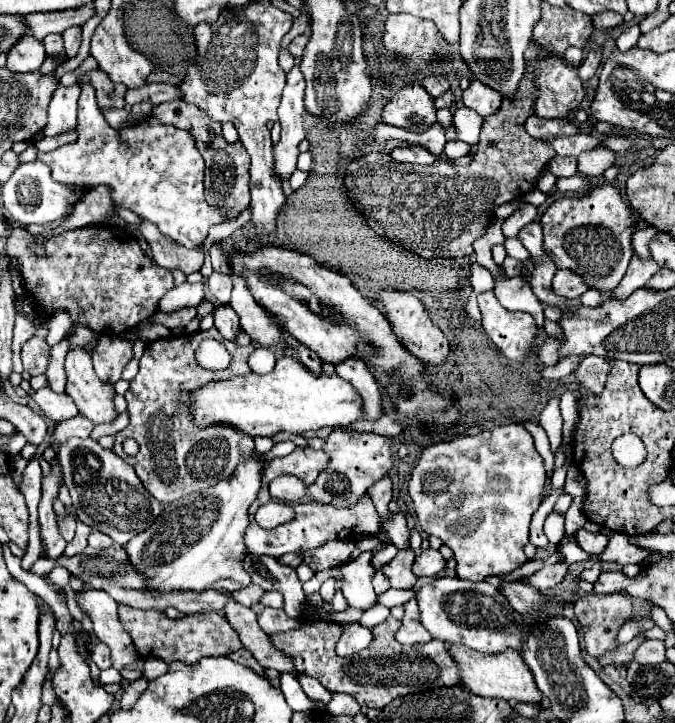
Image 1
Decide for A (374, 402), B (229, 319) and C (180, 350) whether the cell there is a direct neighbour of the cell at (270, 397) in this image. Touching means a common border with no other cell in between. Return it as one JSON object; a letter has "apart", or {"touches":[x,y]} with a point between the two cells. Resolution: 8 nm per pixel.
{"A":{"touches":[355,389]},"B":"apart","C":{"touches":[211,424]}}

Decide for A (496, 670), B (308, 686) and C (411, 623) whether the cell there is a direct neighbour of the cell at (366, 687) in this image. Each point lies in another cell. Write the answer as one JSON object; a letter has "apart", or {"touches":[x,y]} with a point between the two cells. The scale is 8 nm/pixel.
{"A":{"touches":[457,664]},"B":{"touches":[317,681]},"C":{"touches":[408,644]}}

